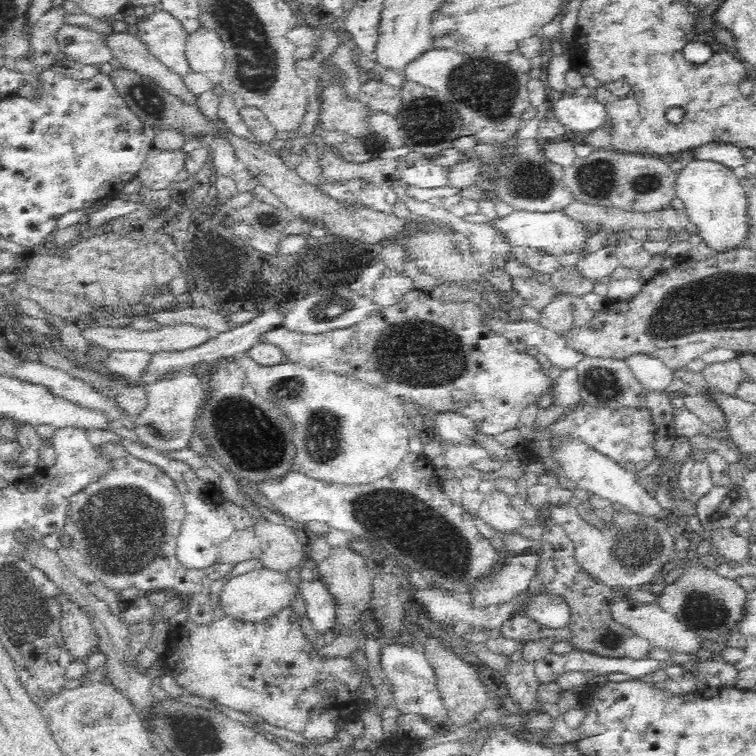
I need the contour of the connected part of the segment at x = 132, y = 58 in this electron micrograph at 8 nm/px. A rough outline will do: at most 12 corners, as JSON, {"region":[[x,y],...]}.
{"region":[[132,34],[104,36],[123,68],[155,82],[182,104],[198,96]]}

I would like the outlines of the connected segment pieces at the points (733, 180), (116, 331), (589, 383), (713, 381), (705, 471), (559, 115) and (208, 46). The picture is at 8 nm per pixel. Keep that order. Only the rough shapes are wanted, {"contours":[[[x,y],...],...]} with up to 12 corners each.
{"contours":[[[687,156],[675,192],[703,242],[748,236],[746,188],[730,167]],[[96,324],[81,333],[112,351],[181,352],[218,334],[190,324],[146,332]],[[625,360],[575,366],[581,401],[610,410],[646,408],[651,390]],[[738,361],[706,366],[714,391],[734,395],[746,374]],[[706,459],[683,460],[678,483],[697,502],[714,486]],[[562,93],[554,117],[568,134],[603,128],[608,113],[594,96]],[[200,26],[187,38],[193,72],[222,72],[225,44]]]}

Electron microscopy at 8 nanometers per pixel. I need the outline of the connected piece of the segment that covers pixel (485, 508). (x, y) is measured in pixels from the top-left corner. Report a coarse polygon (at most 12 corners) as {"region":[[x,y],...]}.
{"region":[[492,492],[480,520],[500,532],[516,532],[520,518],[504,492]]}

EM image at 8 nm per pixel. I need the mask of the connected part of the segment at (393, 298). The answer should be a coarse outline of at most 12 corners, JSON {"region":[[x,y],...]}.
{"region":[[386,268],[374,288],[374,303],[400,302],[414,286],[412,278]]}

